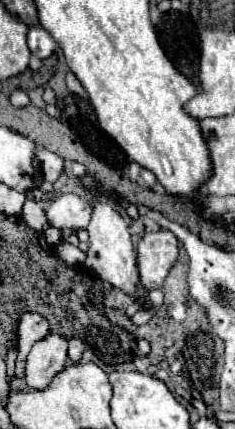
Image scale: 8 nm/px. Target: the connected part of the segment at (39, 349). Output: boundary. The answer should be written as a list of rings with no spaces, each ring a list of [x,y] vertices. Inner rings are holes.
[[[49,333],[39,339],[27,355],[27,385],[33,389],[45,389],[49,381],[67,363],[67,339],[59,333]]]

